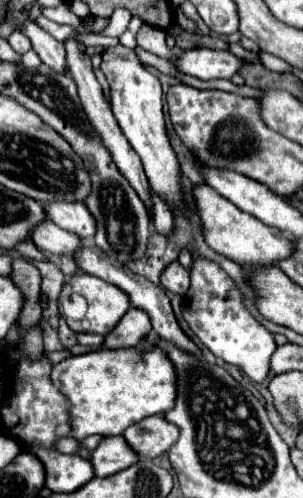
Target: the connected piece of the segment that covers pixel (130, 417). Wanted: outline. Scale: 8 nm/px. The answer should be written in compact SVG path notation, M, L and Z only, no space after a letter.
M131 308L119 320L113 332L105 336L101 350L83 356L69 356L51 368L52 382L61 382L59 390L63 392L63 396L67 396L69 402L73 438L83 440L91 434L119 436L133 422L139 422L153 414L163 414L165 410L173 408L173 394L177 392L177 382L173 382L173 366L169 366L165 352L157 348L149 354L141 354L135 348L149 332L149 316L143 310Z

